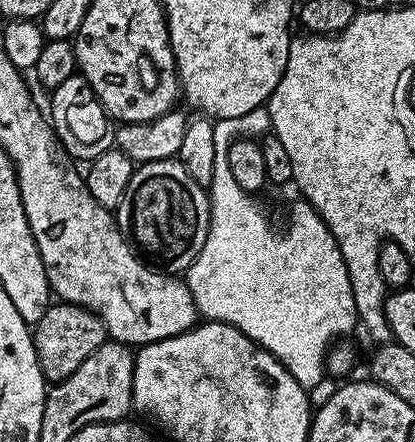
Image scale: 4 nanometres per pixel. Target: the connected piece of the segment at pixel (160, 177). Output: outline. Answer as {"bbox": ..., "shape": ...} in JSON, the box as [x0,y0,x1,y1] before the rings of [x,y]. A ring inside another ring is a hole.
{"bbox":[115,157,209,275],"shape":[[[168,157],[162,161],[147,161],[138,164],[133,170],[131,179],[127,183],[127,191],[123,191],[123,199],[118,203],[115,210],[117,226],[120,227],[123,236],[128,239],[130,245],[133,246],[138,257],[144,259],[148,264],[156,267],[158,270],[164,271],[170,275],[180,274],[182,271],[188,270],[195,258],[199,255],[199,251],[203,247],[203,243],[209,234],[209,195],[206,186],[202,182],[197,181],[187,171],[187,167],[179,159]]]}

